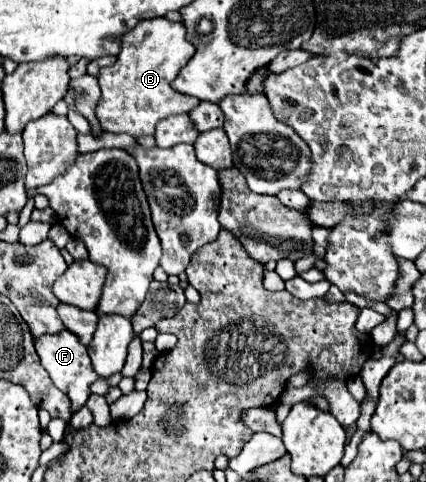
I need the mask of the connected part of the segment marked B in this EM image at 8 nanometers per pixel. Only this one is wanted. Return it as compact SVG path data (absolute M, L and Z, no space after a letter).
M165 17L139 21L139 25L123 37L123 49L117 57L117 63L103 67L99 73L101 99L97 103L95 115L101 129L143 137L153 135L155 125L161 119L181 111L191 111L199 99L177 93L171 89L171 81L193 57L193 53L195 47L185 39L185 27L181 23L171 23Z

